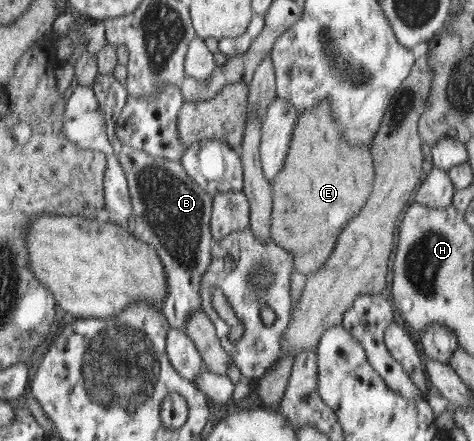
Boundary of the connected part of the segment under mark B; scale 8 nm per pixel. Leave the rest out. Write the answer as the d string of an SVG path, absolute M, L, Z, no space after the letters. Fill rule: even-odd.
M99 73L91 88L103 111L108 139L126 172L130 197L134 200L132 219L124 228L130 231L130 234L136 235L136 238L143 239L148 246L152 246L162 259L168 278L168 297L162 310L172 328L184 329L191 313L201 311L204 303L203 277L213 260L213 195L187 173L180 159L170 161L154 157L119 140L115 129L127 103L125 84L116 80L112 73Z

